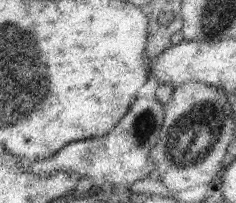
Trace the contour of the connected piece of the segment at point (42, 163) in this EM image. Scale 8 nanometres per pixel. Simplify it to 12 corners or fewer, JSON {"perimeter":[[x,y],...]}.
{"perimeter":[[137,99],[109,133],[25,161],[35,176],[141,185],[164,105]]}

